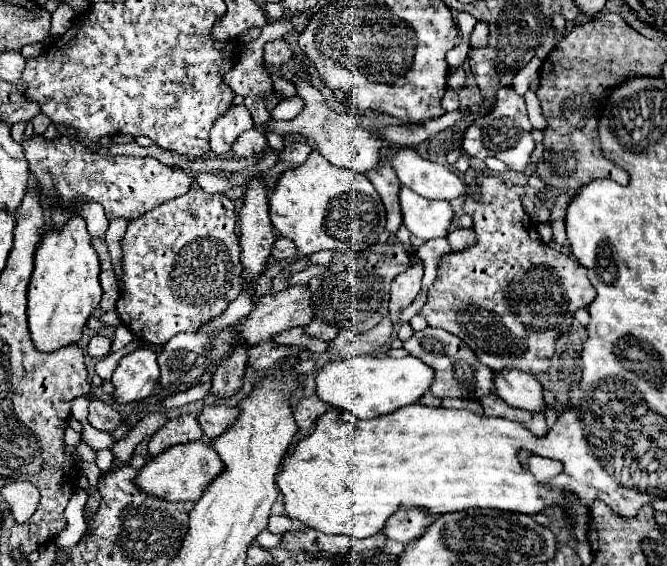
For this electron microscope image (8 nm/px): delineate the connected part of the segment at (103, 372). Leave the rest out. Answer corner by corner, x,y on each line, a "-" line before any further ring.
131,342
124,348
112,353
112,355
108,355
108,357
100,359
100,361
96,363
96,373
98,373
104,381
108,381
108,379
110,379
110,375
112,375
112,371
114,371
118,366
120,359
122,359
122,357
127,353
130,353
141,346
140,342

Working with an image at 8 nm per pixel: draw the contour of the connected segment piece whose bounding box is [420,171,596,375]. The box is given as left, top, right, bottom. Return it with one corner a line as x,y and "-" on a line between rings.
484,171
474,177
474,185
480,189
480,197
468,195
462,209
474,219
472,229
476,243
440,259
438,277
428,289
426,309
420,309
420,313
426,315
430,327
440,327
460,337
476,357
496,373
502,373
502,369
520,369
532,375
548,373
556,341
568,333
574,311
594,301
596,289
588,281
586,269
574,257
542,243
534,221
522,207
522,185
508,187
502,177

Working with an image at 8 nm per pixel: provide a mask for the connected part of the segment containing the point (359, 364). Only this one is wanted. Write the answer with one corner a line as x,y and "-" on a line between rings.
360,355
326,363
316,375
316,395
320,397
320,401
330,403
336,409
354,413
358,419
372,419
416,403
430,389
434,377
434,369
412,355
406,355
402,359

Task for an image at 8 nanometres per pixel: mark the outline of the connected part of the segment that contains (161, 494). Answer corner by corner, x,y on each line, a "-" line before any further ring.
190,441
190,443
182,443
176,447
170,447
168,451
160,453
158,457
148,457
146,465
138,471
138,475
134,477
134,485
156,497
156,499
164,499
164,501
198,501
202,491
206,489
206,485
224,469
222,459
218,457
218,453
202,441

